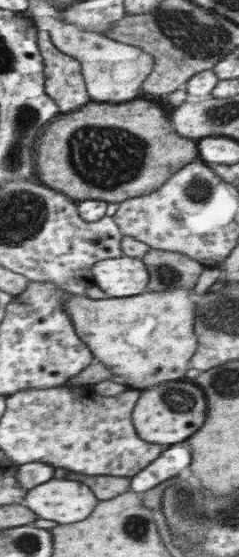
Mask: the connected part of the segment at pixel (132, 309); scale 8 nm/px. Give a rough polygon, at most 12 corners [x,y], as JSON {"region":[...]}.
{"region":[[64,297],[80,338],[135,389],[183,379],[197,297]]}

